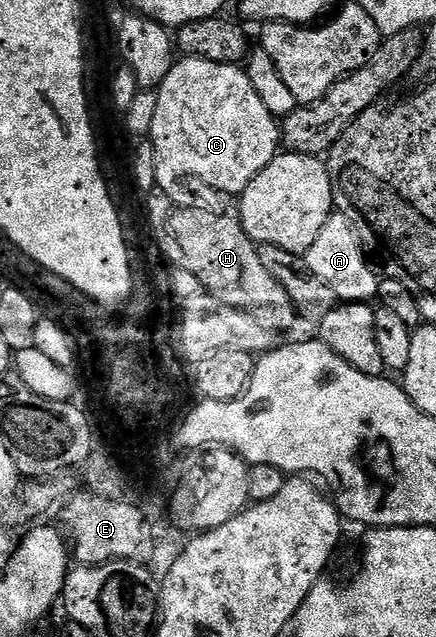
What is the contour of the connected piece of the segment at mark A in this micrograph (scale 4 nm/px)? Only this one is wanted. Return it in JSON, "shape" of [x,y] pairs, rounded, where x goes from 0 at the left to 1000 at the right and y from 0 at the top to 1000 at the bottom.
{"shape":[[[778,336],[755,339],[748,355],[729,367],[729,380],[711,386],[702,399],[711,424],[766,455],[766,462],[789,474],[853,474],[872,457],[872,440],[865,429],[853,429],[844,408],[835,403],[835,389],[826,385],[826,370],[817,358]]]}

